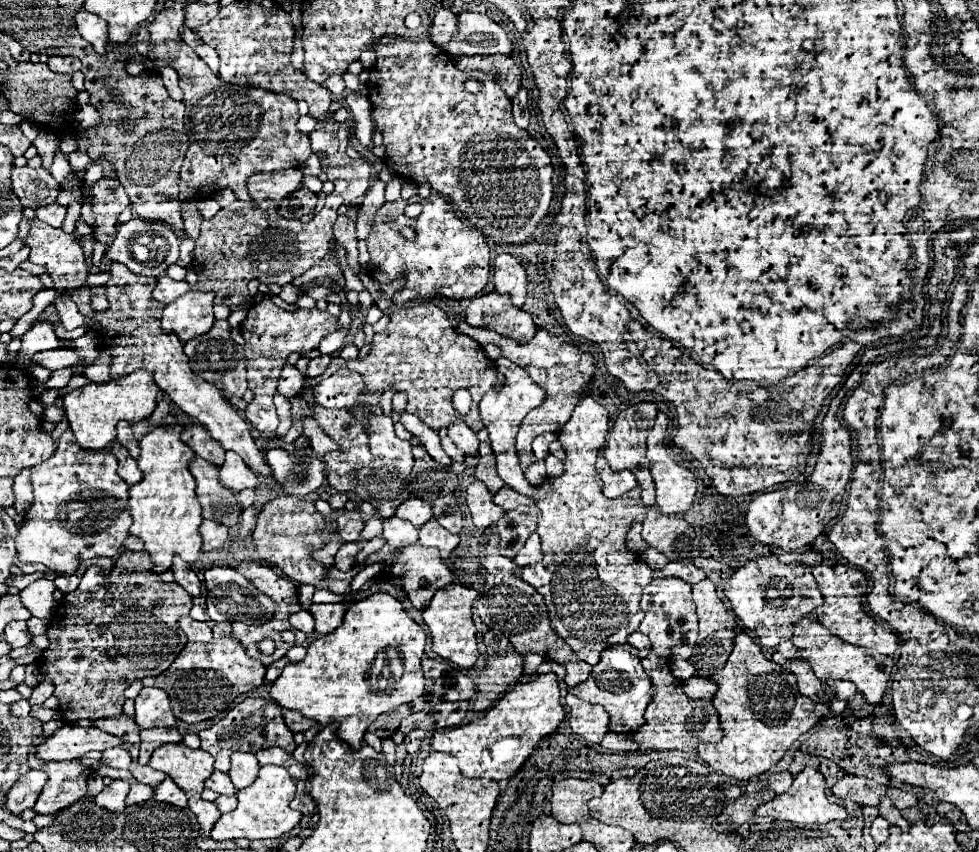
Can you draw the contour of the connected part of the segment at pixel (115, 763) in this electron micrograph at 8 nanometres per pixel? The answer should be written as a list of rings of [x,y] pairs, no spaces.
[[[117,746],[117,748],[105,750],[99,764],[101,766],[109,766],[109,768],[123,768],[123,770],[127,770],[129,764],[131,764],[131,756],[121,746]]]

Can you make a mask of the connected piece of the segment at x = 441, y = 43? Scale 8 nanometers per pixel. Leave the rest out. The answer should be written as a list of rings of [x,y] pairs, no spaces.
[[[439,10],[431,24],[431,42],[439,48],[447,48],[447,44],[457,36],[459,22],[451,10]]]

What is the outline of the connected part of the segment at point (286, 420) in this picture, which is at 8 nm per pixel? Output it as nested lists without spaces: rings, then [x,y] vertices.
[[[275,394],[275,406],[277,406],[277,414],[279,414],[279,428],[277,428],[277,436],[285,436],[289,432],[289,428],[293,426],[293,414],[291,414],[291,400],[283,394]]]

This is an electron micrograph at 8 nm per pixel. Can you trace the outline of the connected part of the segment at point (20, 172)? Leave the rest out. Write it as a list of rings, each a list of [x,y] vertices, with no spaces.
[[[15,166],[11,172],[11,182],[13,182],[13,192],[19,196],[21,204],[33,210],[45,204],[53,204],[57,194],[61,192],[61,186],[45,168]]]

